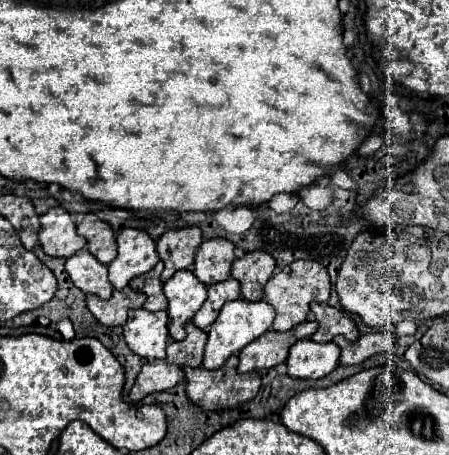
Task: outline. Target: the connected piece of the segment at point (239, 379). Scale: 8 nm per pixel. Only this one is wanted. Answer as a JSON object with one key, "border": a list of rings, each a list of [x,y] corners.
{"border":[[[230,356],[222,368],[216,370],[206,370],[202,366],[190,368],[186,366],[186,392],[194,404],[202,404],[206,410],[218,410],[218,408],[234,408],[236,404],[244,404],[252,400],[258,390],[260,390],[260,376],[258,372],[248,372],[248,374],[238,374],[238,356]]]}

